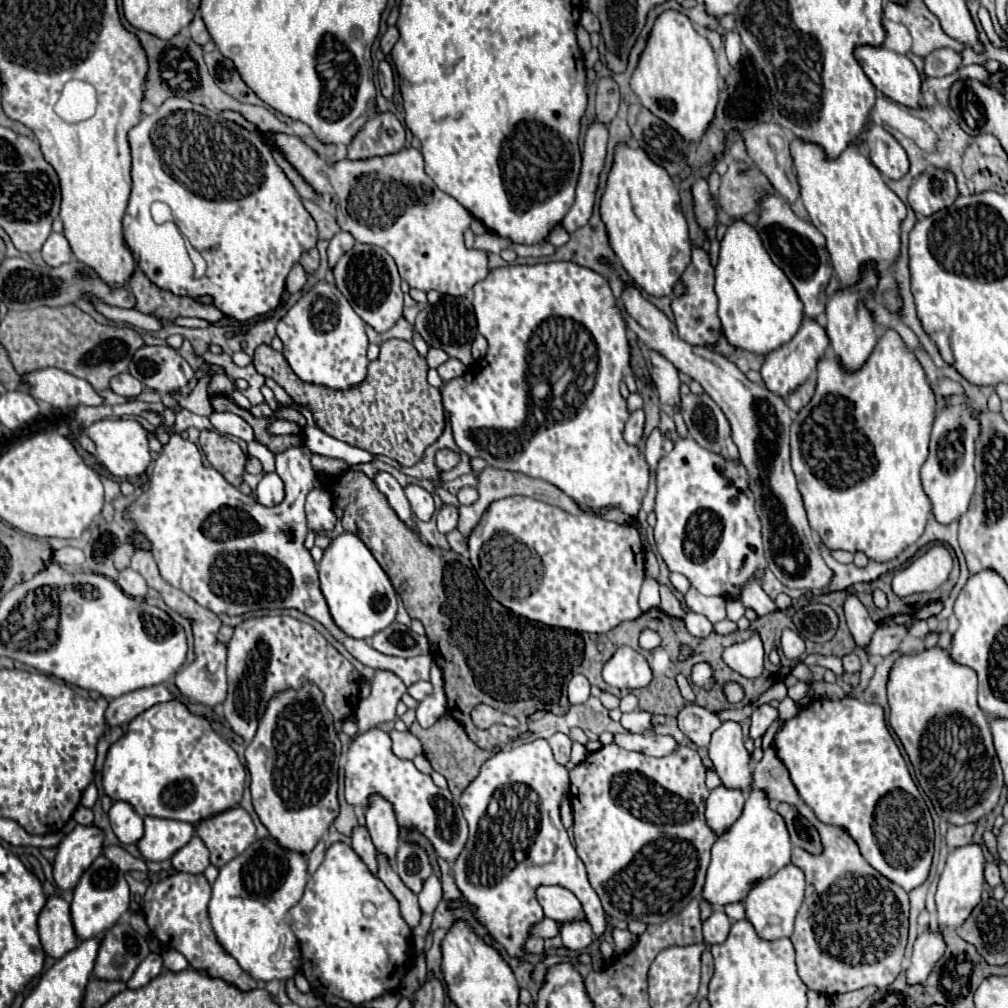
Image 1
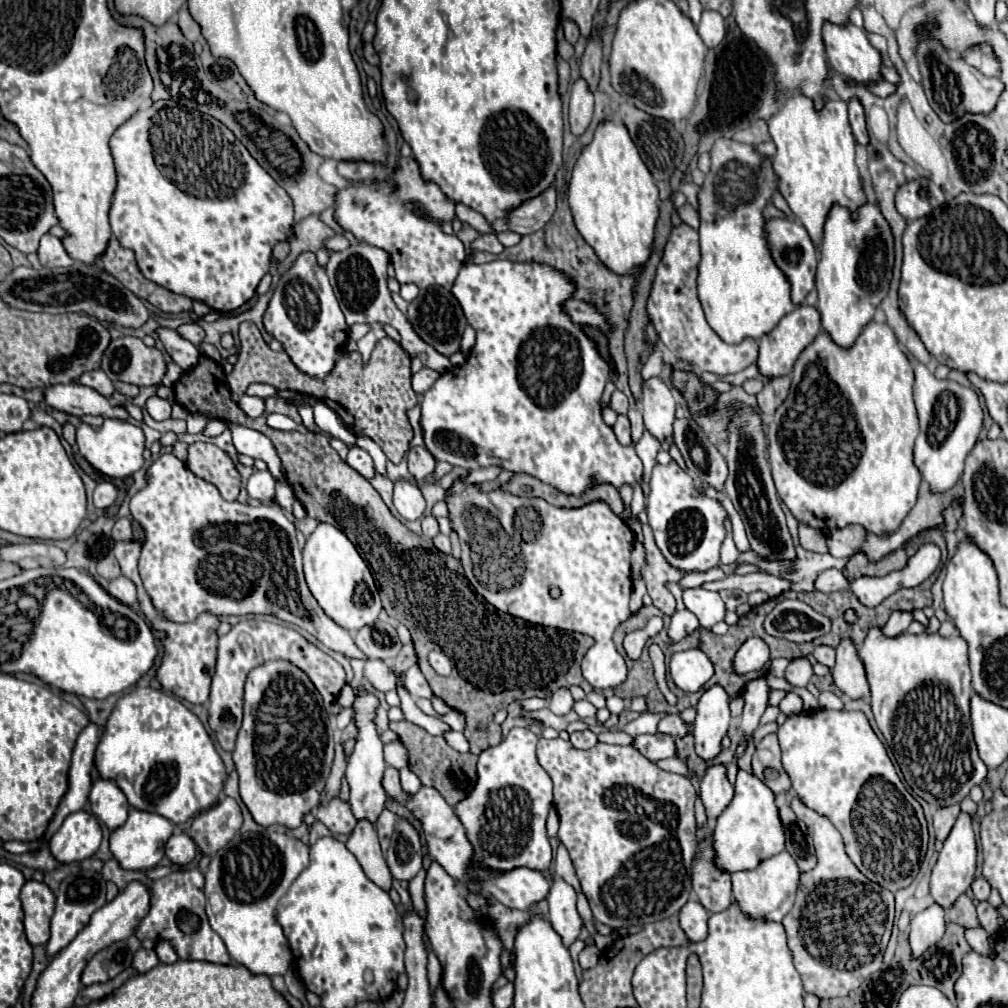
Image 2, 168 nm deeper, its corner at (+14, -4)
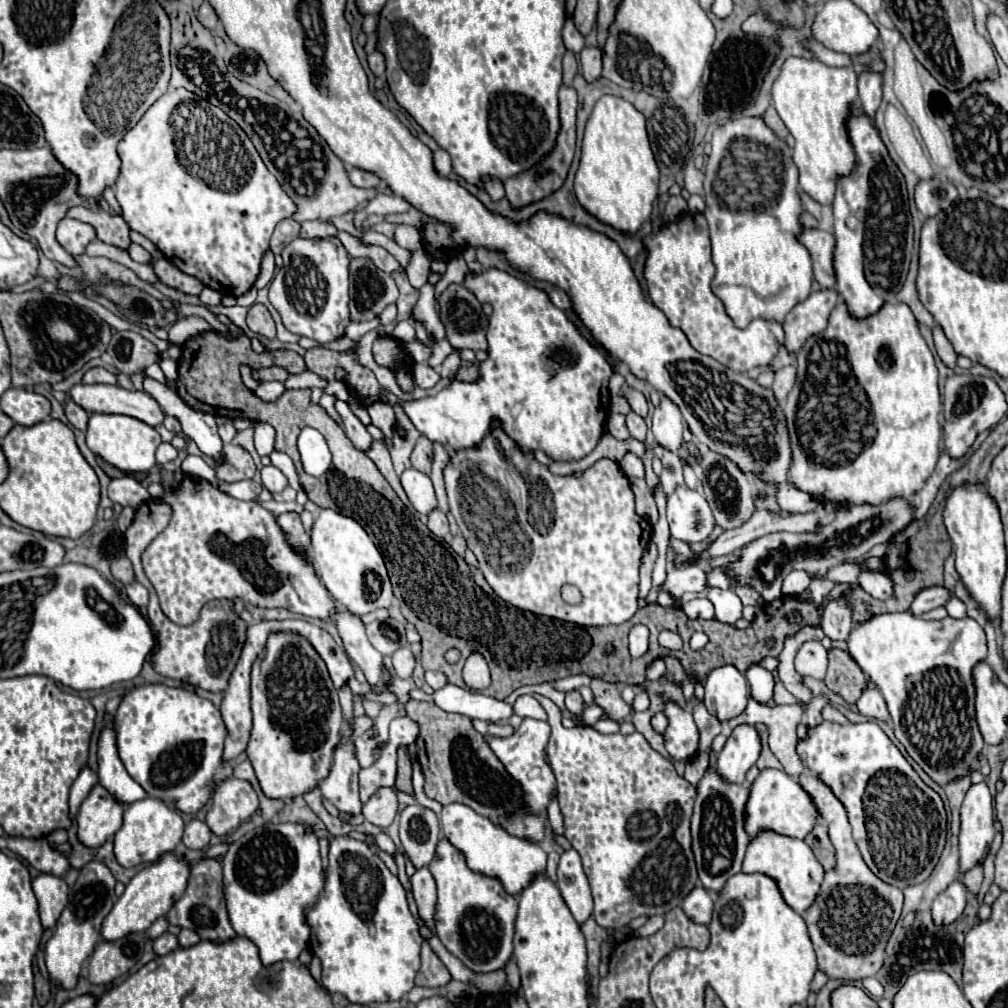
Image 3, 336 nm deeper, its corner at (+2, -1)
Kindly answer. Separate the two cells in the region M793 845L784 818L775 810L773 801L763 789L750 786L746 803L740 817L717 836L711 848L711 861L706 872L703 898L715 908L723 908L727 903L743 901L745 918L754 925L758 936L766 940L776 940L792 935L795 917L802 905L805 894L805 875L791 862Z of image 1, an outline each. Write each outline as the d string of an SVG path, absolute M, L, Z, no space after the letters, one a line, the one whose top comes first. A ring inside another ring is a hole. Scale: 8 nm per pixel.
M750 786L740 817L717 836L711 848L711 861L706 872L703 898L715 908L743 901L754 883L775 875L791 862L793 845L784 818L775 810L773 801L763 789Z
M787 863L786 867L778 870L775 875L758 881L752 885L748 895L744 898L745 918L754 925L758 936L766 940L776 940L792 935L795 917L802 905L805 894L805 875L800 868Z

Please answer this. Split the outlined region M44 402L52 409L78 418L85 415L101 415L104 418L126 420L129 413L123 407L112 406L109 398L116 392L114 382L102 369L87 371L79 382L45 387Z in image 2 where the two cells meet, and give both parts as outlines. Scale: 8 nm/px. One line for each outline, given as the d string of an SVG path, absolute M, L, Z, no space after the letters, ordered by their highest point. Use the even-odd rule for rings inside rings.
M94 369L94 371L87 371L81 375L79 382L85 387L90 387L94 391L98 391L103 397L113 397L112 394L116 392L114 382L104 374L102 369Z
M80 382L57 384L45 387L44 402L52 409L63 411L78 418L85 415L101 415L104 418L126 420L129 413L123 407L112 406L109 398L103 397L98 391L85 387Z

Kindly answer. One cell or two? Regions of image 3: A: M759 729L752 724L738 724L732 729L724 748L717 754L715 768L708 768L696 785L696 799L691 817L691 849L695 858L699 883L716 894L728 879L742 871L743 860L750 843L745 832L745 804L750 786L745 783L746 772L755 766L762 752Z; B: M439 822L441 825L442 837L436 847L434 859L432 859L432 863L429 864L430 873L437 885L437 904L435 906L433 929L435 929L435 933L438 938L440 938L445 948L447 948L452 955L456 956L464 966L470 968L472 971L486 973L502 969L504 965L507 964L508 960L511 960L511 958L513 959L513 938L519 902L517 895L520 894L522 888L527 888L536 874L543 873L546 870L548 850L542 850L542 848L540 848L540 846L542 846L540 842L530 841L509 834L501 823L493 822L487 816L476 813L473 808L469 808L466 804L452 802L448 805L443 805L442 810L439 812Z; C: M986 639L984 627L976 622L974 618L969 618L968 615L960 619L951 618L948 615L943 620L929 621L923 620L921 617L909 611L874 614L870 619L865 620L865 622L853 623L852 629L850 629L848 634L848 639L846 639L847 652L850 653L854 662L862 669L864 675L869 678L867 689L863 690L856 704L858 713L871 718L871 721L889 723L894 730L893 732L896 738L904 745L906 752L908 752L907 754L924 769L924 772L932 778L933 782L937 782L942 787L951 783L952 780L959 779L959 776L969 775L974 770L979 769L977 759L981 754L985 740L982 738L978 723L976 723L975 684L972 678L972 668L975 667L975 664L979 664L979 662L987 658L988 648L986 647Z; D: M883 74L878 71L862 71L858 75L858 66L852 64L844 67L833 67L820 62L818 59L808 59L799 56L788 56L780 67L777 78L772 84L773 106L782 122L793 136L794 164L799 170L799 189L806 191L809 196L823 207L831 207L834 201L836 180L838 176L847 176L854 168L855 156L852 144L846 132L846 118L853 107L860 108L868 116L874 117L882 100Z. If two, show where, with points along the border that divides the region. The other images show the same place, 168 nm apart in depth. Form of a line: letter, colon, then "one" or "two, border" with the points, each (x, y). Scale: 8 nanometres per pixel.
A: two, border (716, 766), (716, 770), (729, 782), (744, 783)
B: two, border (442, 836), (461, 851), (467, 865), (473, 871), (495, 877), (506, 891), (516, 895)
C: two, border (869, 681), (877, 687), (885, 701), (890, 716), (890, 723)
D: two, border (859, 75), (856, 78), (858, 106)

